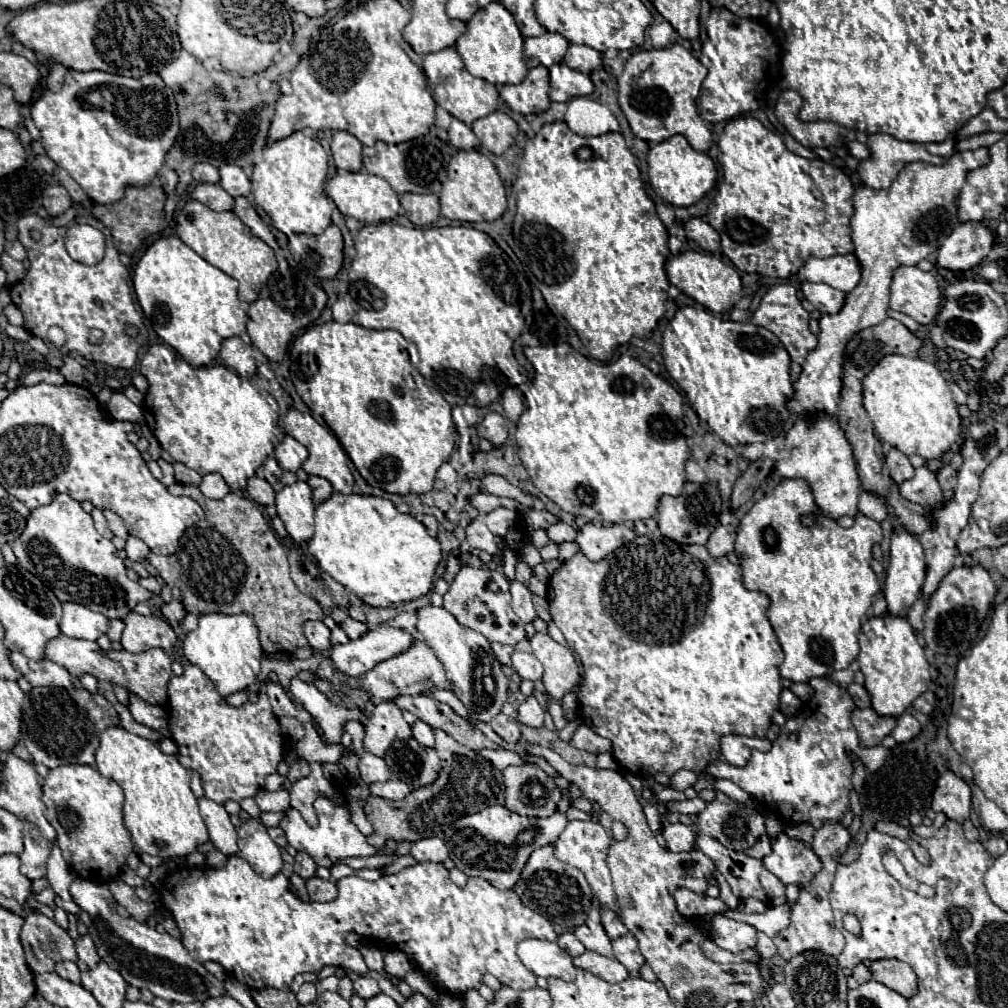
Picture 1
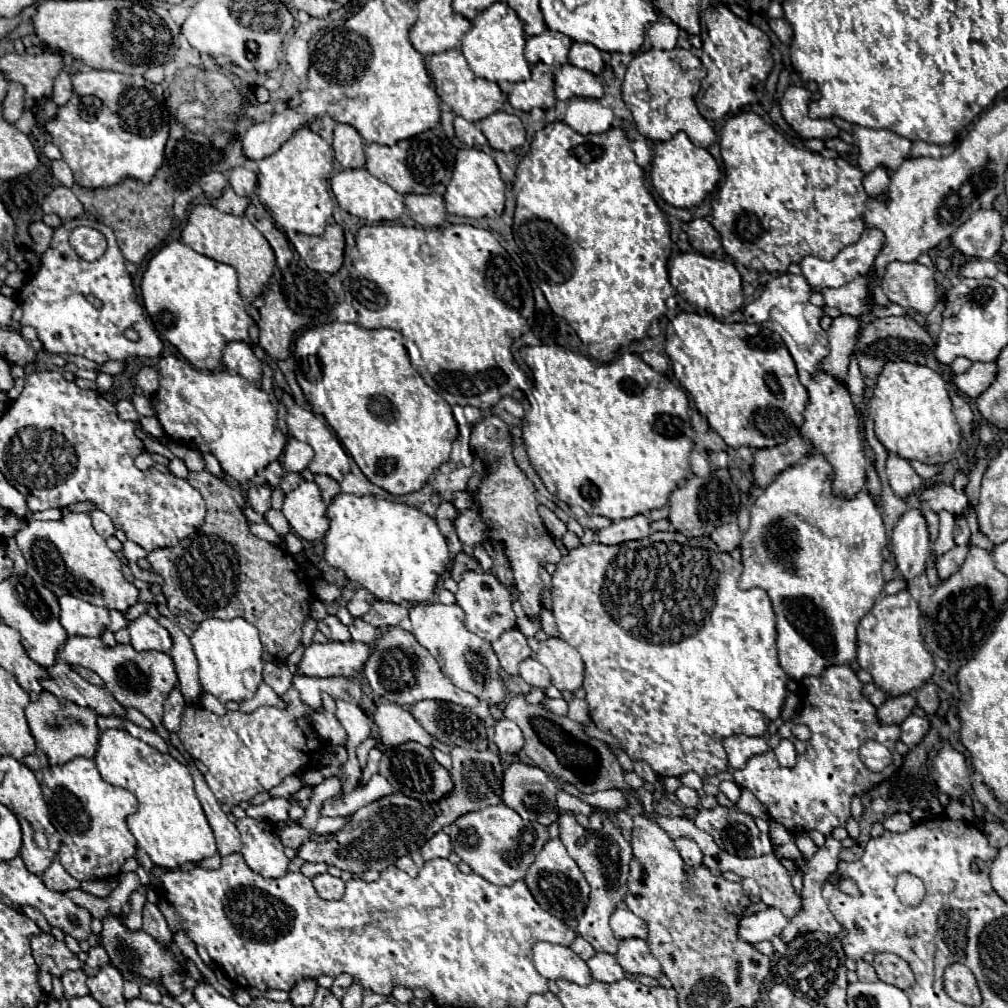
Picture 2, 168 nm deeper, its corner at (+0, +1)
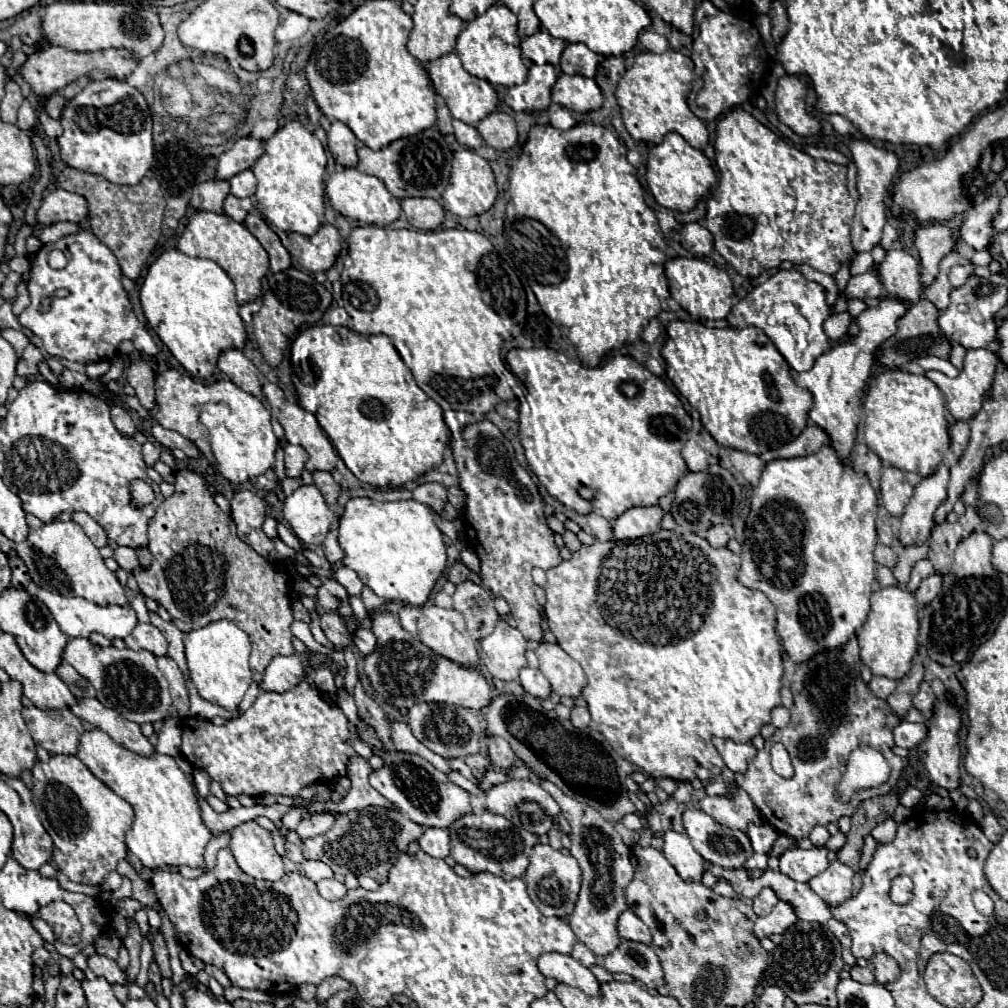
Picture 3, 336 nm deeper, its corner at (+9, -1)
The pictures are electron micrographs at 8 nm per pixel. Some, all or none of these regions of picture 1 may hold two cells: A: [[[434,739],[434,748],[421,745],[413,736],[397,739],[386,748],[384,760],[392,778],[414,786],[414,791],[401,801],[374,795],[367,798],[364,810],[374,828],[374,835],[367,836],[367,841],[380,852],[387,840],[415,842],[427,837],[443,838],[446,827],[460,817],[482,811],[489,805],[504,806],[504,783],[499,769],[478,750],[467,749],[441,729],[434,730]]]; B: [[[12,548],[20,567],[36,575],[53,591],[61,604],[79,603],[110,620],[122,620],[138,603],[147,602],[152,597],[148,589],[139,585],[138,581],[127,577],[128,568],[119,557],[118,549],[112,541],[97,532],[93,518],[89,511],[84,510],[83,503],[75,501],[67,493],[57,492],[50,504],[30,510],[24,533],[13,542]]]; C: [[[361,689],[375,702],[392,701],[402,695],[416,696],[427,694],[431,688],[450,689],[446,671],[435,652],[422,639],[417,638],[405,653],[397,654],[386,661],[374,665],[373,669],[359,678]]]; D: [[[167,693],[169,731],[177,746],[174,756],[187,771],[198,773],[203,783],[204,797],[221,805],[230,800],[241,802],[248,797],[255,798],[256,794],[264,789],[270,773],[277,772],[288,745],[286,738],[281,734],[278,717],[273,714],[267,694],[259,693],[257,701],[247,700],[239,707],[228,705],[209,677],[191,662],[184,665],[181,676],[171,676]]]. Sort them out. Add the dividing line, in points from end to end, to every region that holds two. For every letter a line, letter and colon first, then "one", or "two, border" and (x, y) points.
A: two, border (434, 748), (440, 760), (440, 769), (436, 778), (431, 783), (414, 789)
B: one
C: one
D: one

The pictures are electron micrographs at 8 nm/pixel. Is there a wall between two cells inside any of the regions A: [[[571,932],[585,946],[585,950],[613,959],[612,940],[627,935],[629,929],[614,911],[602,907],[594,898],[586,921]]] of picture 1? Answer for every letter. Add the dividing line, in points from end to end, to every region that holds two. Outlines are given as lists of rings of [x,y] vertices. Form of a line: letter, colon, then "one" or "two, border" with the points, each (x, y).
A: two, border (602, 907), (599, 912), (600, 922), (604, 932), (611, 940)

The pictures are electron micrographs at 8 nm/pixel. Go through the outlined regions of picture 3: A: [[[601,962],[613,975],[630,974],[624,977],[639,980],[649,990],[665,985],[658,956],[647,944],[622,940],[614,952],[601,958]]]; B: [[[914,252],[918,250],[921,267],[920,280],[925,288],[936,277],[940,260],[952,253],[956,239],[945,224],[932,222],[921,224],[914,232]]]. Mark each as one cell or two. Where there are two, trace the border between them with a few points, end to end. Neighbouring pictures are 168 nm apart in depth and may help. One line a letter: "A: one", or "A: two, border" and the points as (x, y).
A: one
B: one

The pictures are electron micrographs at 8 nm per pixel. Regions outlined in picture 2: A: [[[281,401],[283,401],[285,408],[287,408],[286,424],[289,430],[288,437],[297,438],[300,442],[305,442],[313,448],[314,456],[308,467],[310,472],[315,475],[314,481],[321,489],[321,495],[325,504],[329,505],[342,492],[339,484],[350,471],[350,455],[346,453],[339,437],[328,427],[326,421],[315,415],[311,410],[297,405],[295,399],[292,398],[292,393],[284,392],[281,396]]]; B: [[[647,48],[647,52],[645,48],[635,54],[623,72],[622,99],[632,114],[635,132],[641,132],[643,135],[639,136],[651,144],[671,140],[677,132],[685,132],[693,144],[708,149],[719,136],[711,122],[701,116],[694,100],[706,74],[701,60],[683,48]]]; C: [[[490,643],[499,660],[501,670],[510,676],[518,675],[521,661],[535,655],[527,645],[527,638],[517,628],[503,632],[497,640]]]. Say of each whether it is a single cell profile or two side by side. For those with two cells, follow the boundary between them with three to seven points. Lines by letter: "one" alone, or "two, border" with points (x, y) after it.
A: two, border (315, 475), (325, 473), (339, 483)
B: one
C: one

